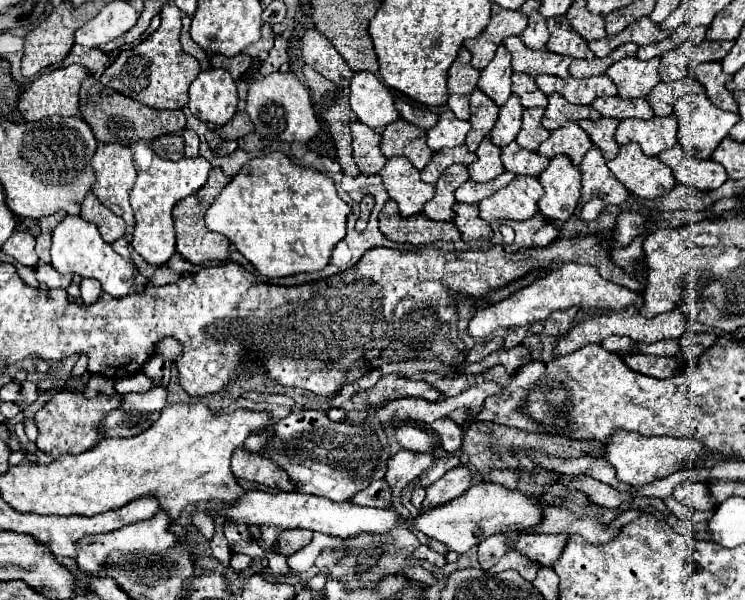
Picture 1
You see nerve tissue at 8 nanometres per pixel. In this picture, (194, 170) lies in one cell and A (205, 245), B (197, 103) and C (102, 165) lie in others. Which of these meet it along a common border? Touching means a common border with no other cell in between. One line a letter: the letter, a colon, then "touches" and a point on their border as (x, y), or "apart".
A: touches (179, 201)
B: apart
C: touches (130, 203)

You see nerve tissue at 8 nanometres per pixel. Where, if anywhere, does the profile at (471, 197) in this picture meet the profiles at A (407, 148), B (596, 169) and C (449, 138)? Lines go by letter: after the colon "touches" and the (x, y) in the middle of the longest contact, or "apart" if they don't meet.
A: apart
B: apart
C: apart

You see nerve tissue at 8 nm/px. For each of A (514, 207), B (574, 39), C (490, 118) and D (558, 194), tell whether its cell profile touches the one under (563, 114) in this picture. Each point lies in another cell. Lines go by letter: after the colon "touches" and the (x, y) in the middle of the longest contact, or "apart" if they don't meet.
A: apart
B: apart
C: apart
D: apart

